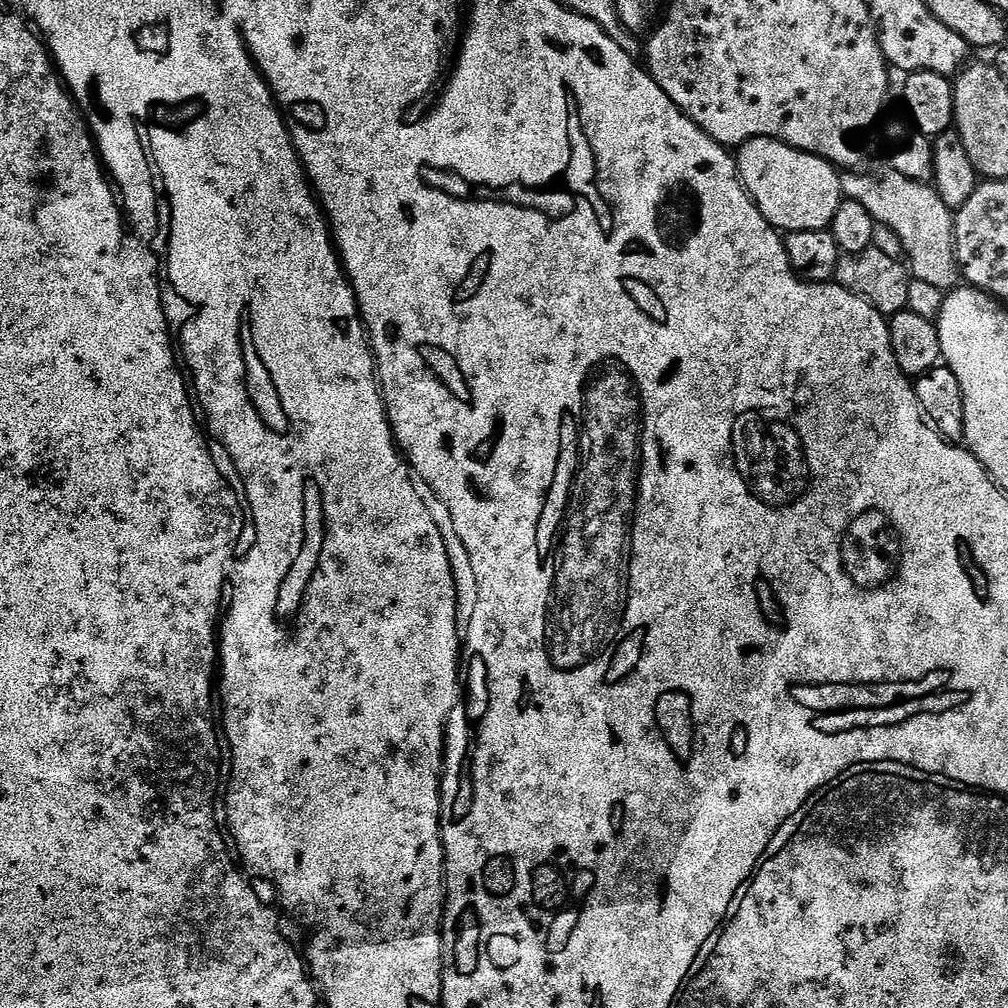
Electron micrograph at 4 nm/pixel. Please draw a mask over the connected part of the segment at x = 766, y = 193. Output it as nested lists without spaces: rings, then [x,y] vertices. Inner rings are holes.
[[[754,138],[739,145],[734,159],[744,189],[773,228],[784,234],[798,230],[831,229],[842,193],[841,173],[828,161],[770,138]]]

